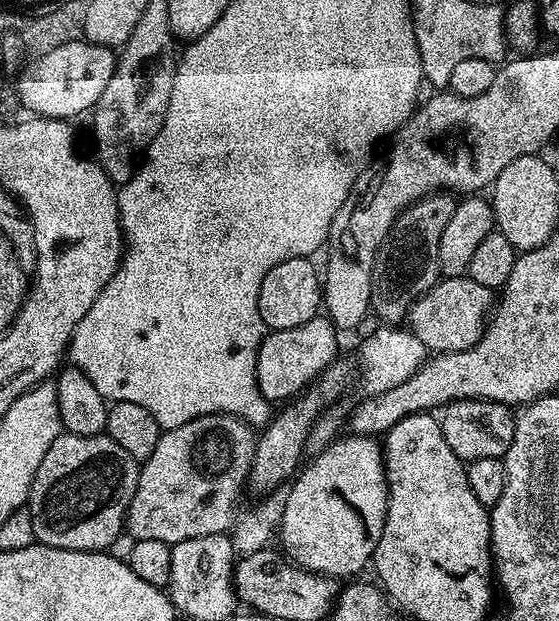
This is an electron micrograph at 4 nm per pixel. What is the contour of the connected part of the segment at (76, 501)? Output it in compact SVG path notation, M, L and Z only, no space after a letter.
M62 432L54 436L47 455L43 457L43 463L39 463L39 471L31 483L27 502L36 540L56 549L74 549L88 553L112 550L117 536L125 529L125 516L131 507L140 474L137 460L127 455L127 451L123 451L123 447L119 447L119 443L115 443L108 435L84 437Z

